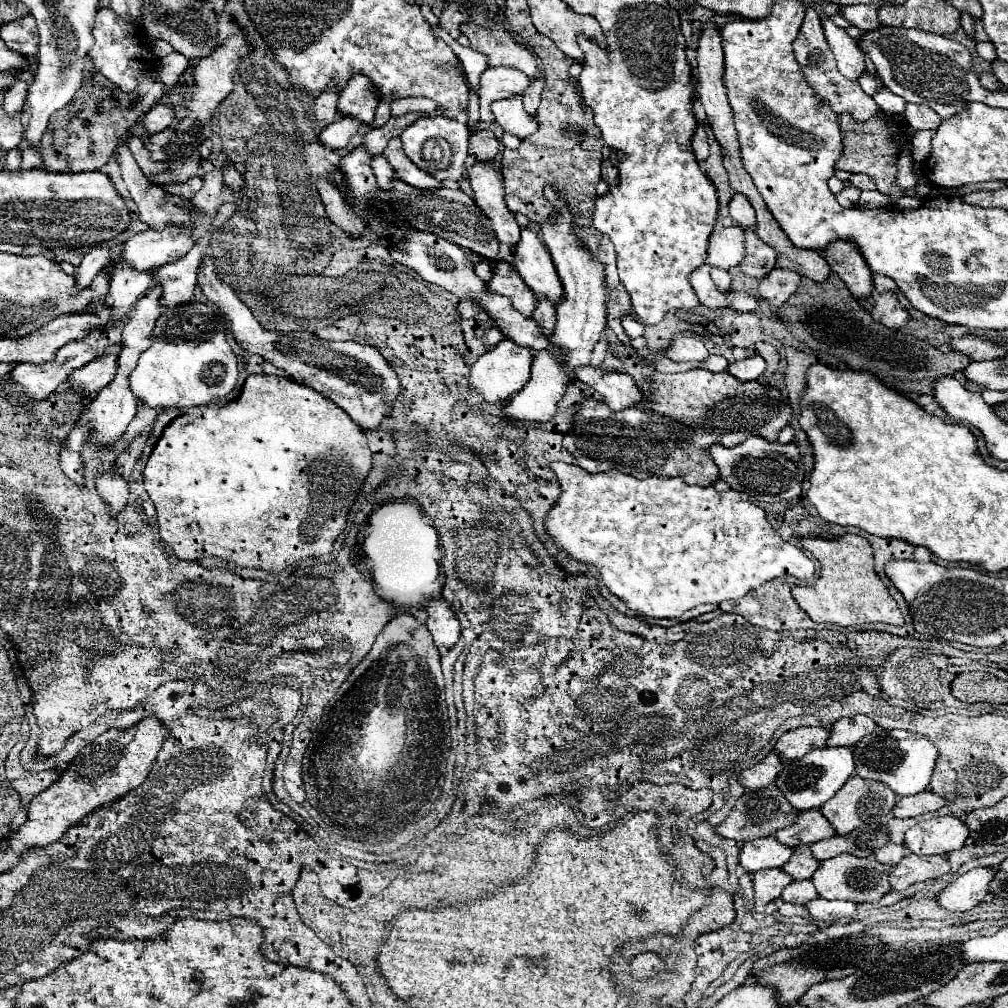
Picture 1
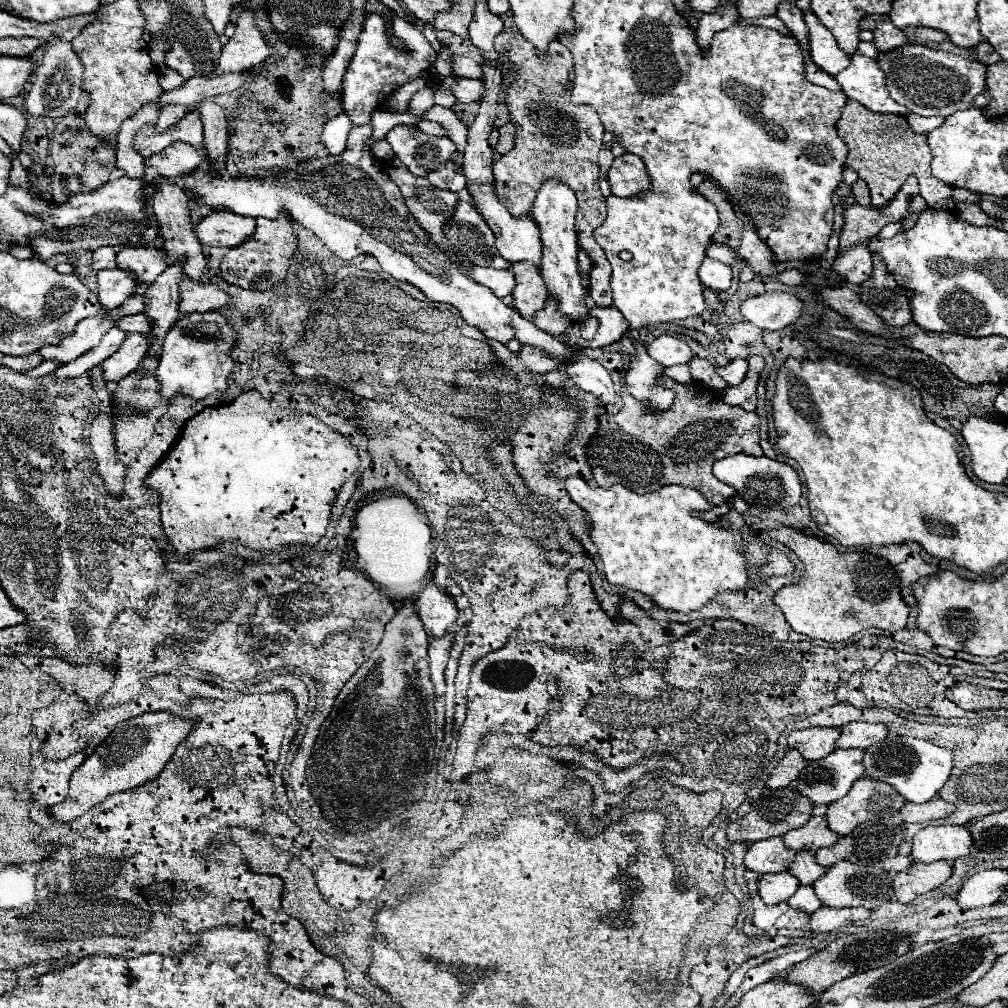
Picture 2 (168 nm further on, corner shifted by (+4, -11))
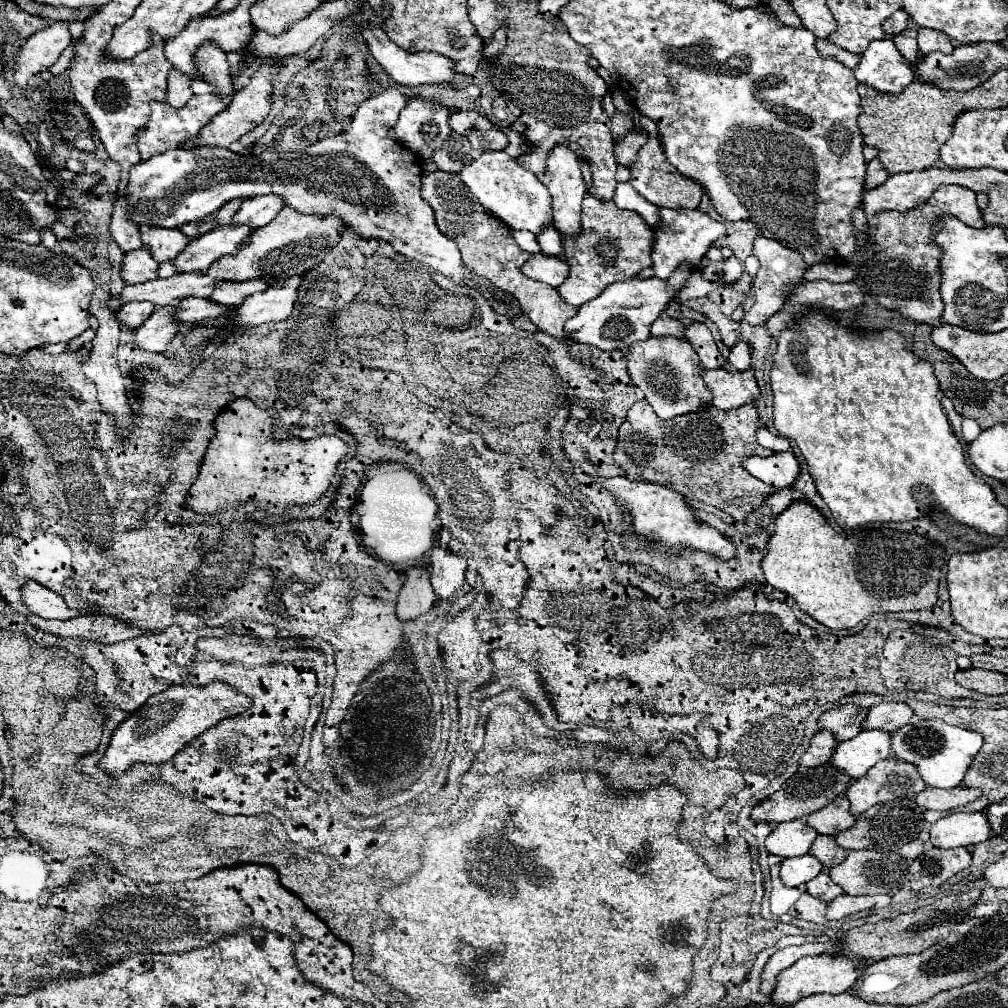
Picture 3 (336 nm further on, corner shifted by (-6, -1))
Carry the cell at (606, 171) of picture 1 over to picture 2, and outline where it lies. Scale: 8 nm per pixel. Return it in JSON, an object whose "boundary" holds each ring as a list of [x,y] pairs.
{"boundary":[[[603,148],[599,152],[599,170],[601,170],[601,178],[607,178],[607,172],[611,168],[611,162],[613,162],[613,154],[609,148]]]}

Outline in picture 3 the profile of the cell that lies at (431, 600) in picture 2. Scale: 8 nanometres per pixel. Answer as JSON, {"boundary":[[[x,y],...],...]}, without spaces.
{"boundary":[[[435,546],[431,558],[431,584],[439,600],[447,600],[459,592],[465,582],[467,560],[459,552],[443,546]]]}

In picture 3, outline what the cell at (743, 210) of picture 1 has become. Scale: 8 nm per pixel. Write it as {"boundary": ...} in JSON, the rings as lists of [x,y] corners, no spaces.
{"boundary":[[[763,236],[755,238],[753,254],[759,258],[761,268],[759,268],[757,276],[753,278],[755,304],[749,308],[749,312],[745,312],[745,322],[751,324],[751,326],[759,326],[759,324],[765,324],[771,314],[775,314],[783,308],[785,294],[789,294],[789,286],[797,286],[797,284],[803,282],[803,274],[807,270],[807,264],[803,262],[801,254],[797,254],[797,250],[785,248],[777,240],[769,240],[769,238],[763,238]]]}

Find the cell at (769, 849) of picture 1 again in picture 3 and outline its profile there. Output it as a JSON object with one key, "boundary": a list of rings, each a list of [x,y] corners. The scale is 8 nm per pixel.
{"boundary":[[[789,820],[773,828],[769,838],[765,840],[765,848],[771,854],[783,858],[803,856],[811,850],[815,838],[817,838],[817,830],[813,830],[809,824],[805,824],[803,820]]]}

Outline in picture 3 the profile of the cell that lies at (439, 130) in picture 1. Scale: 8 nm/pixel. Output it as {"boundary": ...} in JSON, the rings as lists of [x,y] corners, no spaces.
{"boundary":[[[411,96],[395,126],[397,140],[419,158],[431,158],[451,134],[449,116],[450,112],[443,104],[421,96]]]}

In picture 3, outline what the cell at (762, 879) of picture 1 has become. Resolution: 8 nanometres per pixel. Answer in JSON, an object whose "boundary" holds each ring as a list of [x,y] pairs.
{"boundary":[[[805,854],[799,858],[785,858],[781,864],[781,880],[785,886],[797,888],[797,886],[809,882],[811,878],[815,878],[821,870],[823,870],[823,866],[811,854]]]}

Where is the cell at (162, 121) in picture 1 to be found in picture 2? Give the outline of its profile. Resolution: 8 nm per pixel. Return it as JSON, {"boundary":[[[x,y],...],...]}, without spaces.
{"boundary":[[[167,106],[165,112],[163,112],[163,118],[161,118],[161,120],[157,122],[157,126],[155,126],[155,132],[167,130],[169,126],[177,124],[185,114],[187,114],[187,108],[185,108],[185,106]]]}

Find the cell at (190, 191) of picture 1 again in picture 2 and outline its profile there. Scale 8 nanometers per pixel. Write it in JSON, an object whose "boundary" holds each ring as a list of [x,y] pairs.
{"boundary":[[[155,176],[151,180],[151,184],[155,184],[155,192],[151,194],[149,206],[153,208],[157,222],[159,222],[159,228],[163,232],[163,242],[165,242],[163,250],[167,254],[167,262],[169,264],[185,262],[183,268],[191,280],[195,280],[199,284],[209,284],[209,280],[205,278],[205,276],[209,276],[209,266],[207,266],[207,260],[201,252],[201,244],[193,236],[193,222],[191,222],[191,210],[189,210],[191,196],[187,194],[185,188],[181,188],[177,182],[173,182],[165,176]]]}

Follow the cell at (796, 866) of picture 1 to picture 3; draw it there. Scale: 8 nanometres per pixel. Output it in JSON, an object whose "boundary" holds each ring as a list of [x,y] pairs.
{"boundary":[[[819,834],[811,846],[811,854],[825,866],[825,868],[831,868],[831,866],[837,866],[841,864],[841,860],[847,856],[847,852],[837,846],[835,838],[833,836],[823,836]]]}

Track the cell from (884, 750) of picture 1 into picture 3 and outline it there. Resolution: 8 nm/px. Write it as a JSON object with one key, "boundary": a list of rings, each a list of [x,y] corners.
{"boundary":[[[923,720],[919,724],[907,724],[893,732],[893,752],[899,760],[917,764],[921,778],[935,788],[955,788],[963,782],[967,768],[981,750],[985,738],[981,732],[949,726],[941,720]]]}

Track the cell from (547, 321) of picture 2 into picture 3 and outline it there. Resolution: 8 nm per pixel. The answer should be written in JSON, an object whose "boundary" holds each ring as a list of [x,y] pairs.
{"boundary":[[[587,192],[583,198],[581,234],[577,238],[563,238],[565,262],[569,262],[571,272],[557,290],[567,304],[579,308],[585,302],[597,298],[605,286],[633,278],[649,268],[653,264],[651,248],[653,230],[637,212],[621,210],[615,206],[615,202],[601,202]]]}

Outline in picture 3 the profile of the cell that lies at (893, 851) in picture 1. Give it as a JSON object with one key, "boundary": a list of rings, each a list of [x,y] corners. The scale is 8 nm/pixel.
{"boundary":[[[916,839],[905,843],[899,850],[900,855],[908,861],[914,860],[917,856],[923,854],[925,843]]]}

